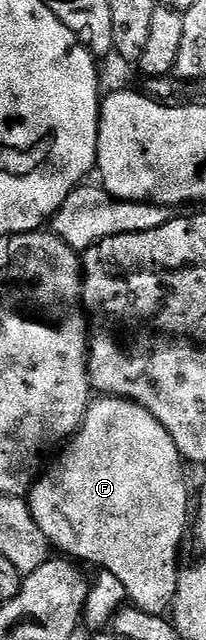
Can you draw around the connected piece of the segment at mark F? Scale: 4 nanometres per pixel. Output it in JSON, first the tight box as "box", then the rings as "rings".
{"box":[26,395,190,616],"rings":[[[101,395],[96,399],[89,403],[88,412],[84,416],[84,425],[80,427],[79,432],[76,433],[73,439],[63,445],[62,451],[59,453],[59,456],[61,455],[60,461],[57,464],[55,462],[49,463],[41,472],[39,480],[32,485],[32,491],[26,497],[28,509],[34,518],[34,522],[38,522],[38,530],[42,530],[42,534],[46,534],[49,545],[55,551],[56,548],[60,551],[57,553],[63,554],[73,561],[83,562],[85,565],[97,564],[97,569],[114,574],[114,578],[118,578],[118,582],[122,582],[122,586],[126,586],[128,600],[131,601],[134,607],[146,614],[164,616],[173,607],[173,600],[176,597],[179,572],[182,567],[180,543],[184,540],[184,531],[187,528],[189,531],[190,528],[188,484],[184,481],[186,464],[180,455],[178,446],[174,446],[174,438],[170,438],[170,434],[166,434],[166,426],[162,426],[162,422],[158,422],[158,418],[154,418],[154,414],[150,414],[150,410],[138,406],[133,400],[123,400],[120,396]]]}

